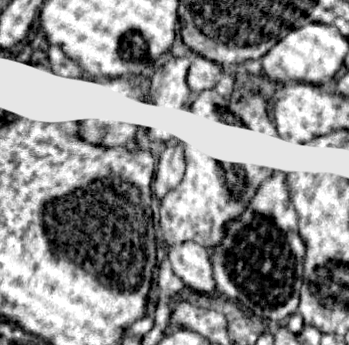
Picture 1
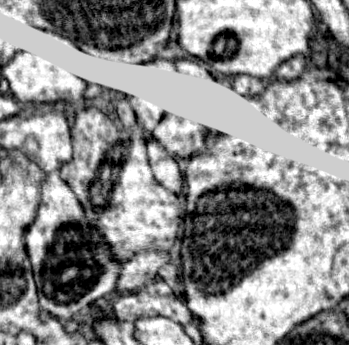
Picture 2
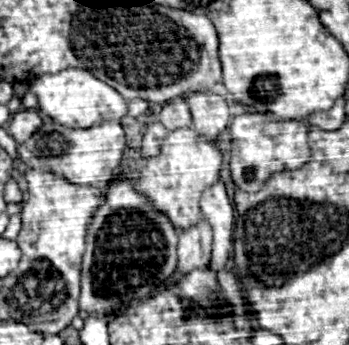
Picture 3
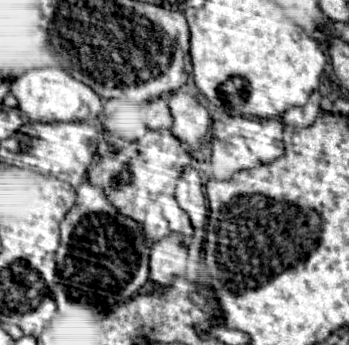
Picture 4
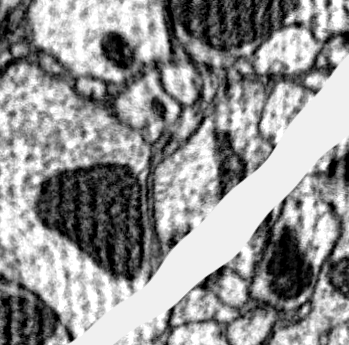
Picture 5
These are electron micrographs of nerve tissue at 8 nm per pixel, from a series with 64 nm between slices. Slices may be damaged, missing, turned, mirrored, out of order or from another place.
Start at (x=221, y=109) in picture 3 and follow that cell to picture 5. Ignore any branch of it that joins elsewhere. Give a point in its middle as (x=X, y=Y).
(x=146, y=107)

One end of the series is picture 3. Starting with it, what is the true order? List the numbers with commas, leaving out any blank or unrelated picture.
3, 4, 1, 2, 5

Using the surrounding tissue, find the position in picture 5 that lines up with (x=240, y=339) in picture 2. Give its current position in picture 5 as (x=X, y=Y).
(x=92, y=314)

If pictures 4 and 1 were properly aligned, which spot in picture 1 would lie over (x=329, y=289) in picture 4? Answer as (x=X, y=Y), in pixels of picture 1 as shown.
(x=26, y=283)

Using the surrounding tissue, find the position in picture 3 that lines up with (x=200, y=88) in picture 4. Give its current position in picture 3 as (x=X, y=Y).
(x=224, y=90)

